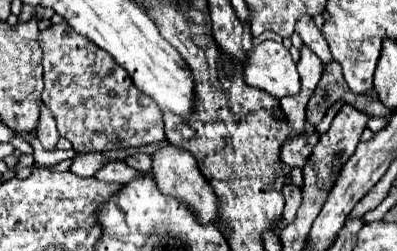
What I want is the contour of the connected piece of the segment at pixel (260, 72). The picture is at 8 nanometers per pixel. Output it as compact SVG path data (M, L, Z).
M265 40L257 44L245 66L245 82L261 88L271 96L295 96L299 92L299 74L289 50L279 44Z

